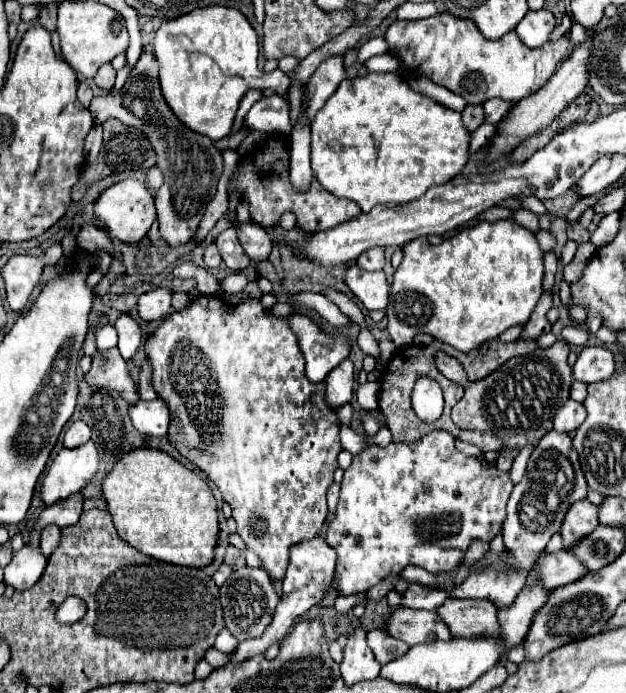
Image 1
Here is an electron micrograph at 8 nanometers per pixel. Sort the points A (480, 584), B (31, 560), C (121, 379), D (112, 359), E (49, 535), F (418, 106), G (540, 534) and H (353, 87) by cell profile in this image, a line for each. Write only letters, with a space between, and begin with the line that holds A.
A G
B
C D
E
F H

